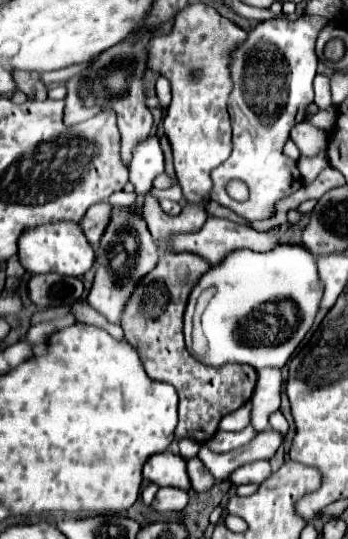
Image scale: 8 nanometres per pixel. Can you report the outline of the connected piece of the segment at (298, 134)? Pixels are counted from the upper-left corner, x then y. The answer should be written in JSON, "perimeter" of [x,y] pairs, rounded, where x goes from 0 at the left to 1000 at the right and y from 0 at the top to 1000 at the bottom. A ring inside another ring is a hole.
{"perimeter":[[[885,223],[851,230],[833,245],[833,256],[845,260],[845,267],[856,271],[856,278],[874,293],[902,293],[914,282],[925,282],[937,275],[937,263],[943,263],[943,249],[908,234],[897,234]]]}

